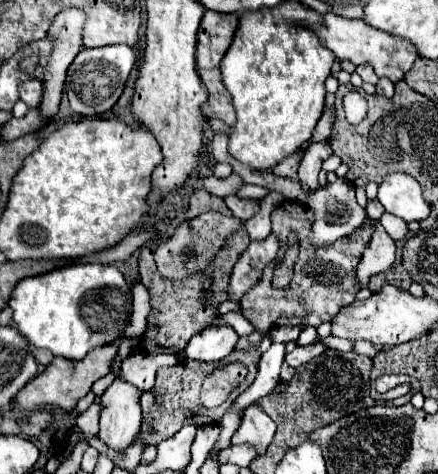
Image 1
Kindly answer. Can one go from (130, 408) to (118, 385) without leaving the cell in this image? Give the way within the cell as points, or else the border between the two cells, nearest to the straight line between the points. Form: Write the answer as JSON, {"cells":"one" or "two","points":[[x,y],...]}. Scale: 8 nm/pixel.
{"cells":"one","points":[[125,397]]}

